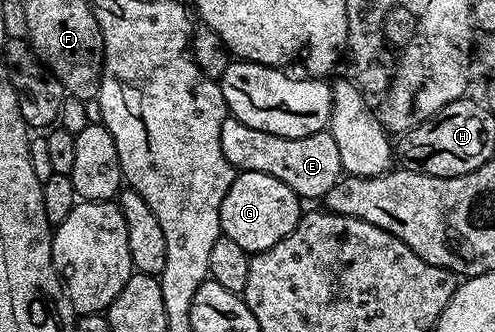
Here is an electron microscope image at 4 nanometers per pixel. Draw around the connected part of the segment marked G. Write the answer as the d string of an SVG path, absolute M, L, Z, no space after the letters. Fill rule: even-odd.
M265 172L236 173L233 184L225 198L221 200L219 209L219 228L221 234L239 244L249 256L260 254L273 244L285 240L289 232L298 224L301 217L301 199L281 180L269 176Z

